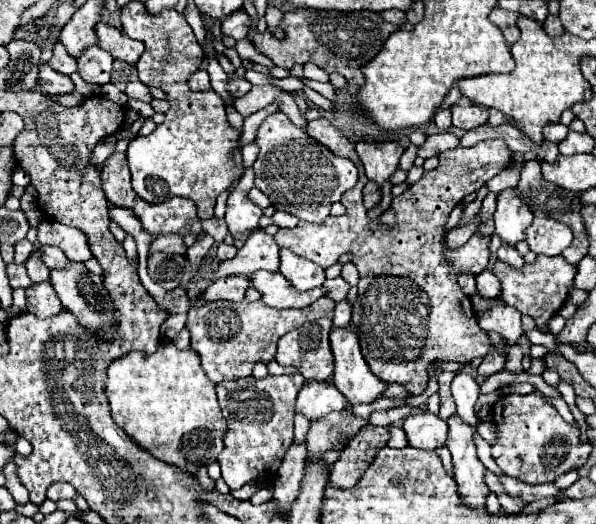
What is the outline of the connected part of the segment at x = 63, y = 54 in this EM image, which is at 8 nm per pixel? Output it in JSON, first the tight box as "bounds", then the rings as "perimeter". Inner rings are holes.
{"bounds":[49,42,77,76],"perimeter":[[[55,42],[55,46],[53,46],[53,56],[51,56],[51,60],[49,60],[49,66],[51,66],[53,70],[65,74],[65,76],[71,76],[73,72],[77,72],[77,60],[67,54],[67,50],[63,48],[61,42]]]}

